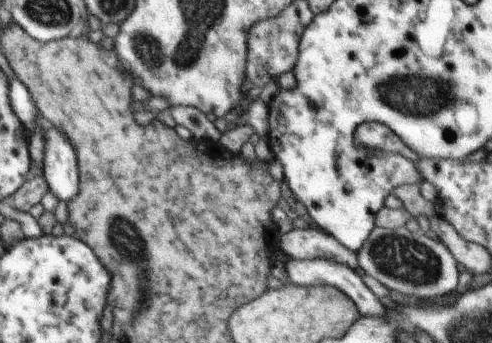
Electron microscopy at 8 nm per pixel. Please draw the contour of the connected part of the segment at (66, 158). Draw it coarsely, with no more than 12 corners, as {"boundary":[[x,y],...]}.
{"boundary":[[46,125],[43,178],[68,203],[79,190],[74,146]]}

